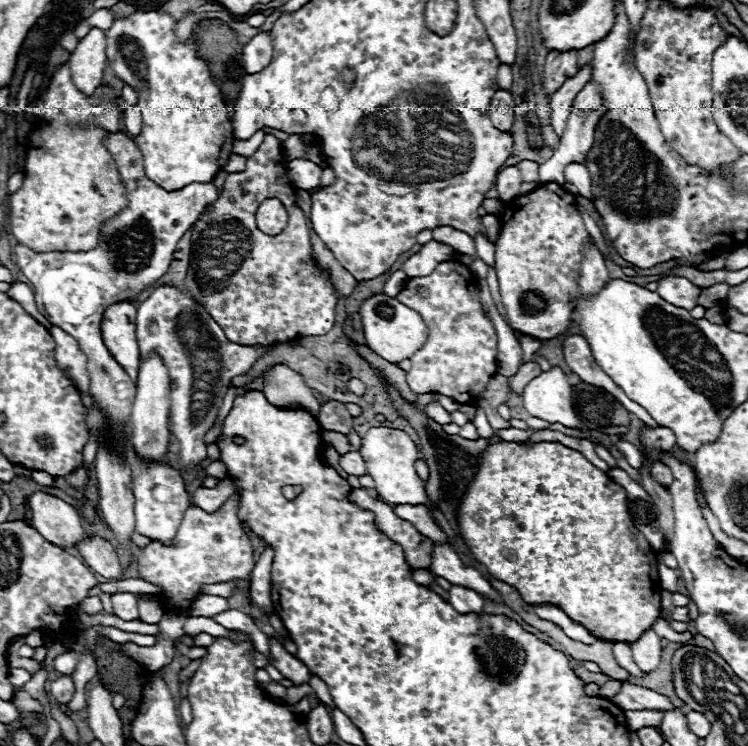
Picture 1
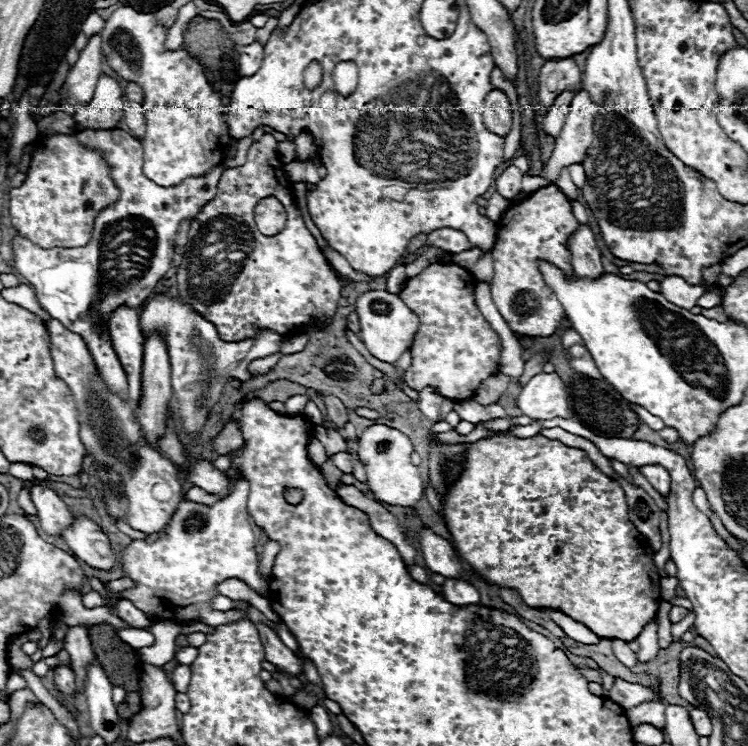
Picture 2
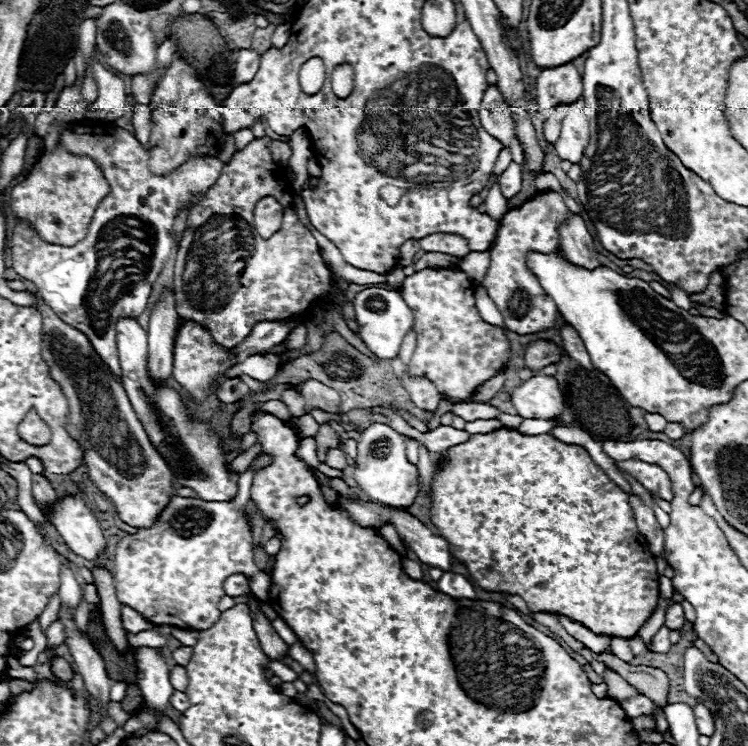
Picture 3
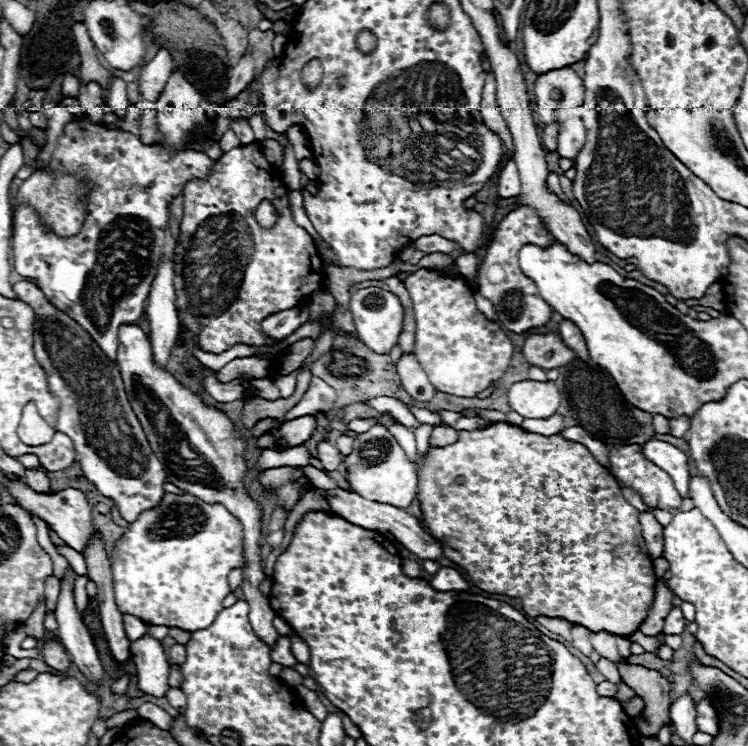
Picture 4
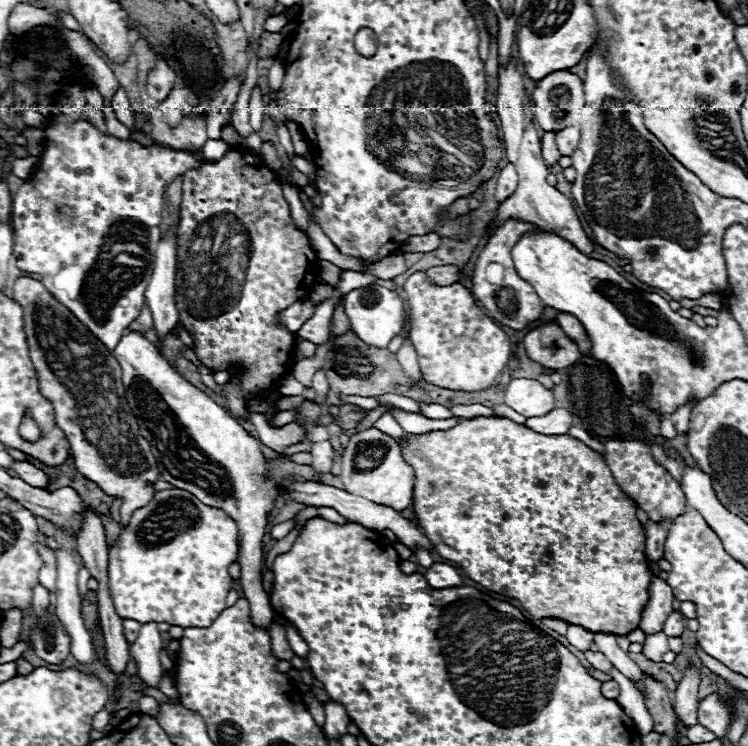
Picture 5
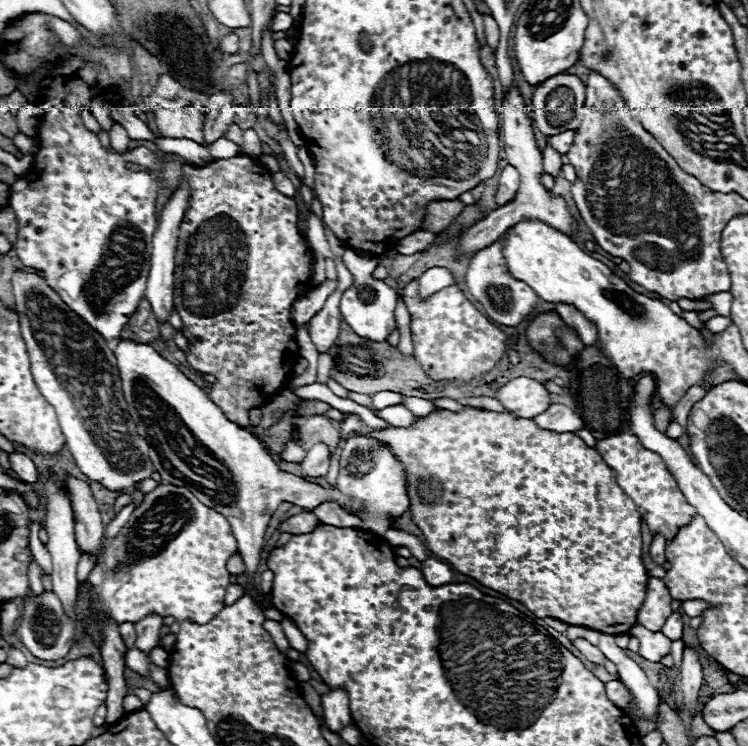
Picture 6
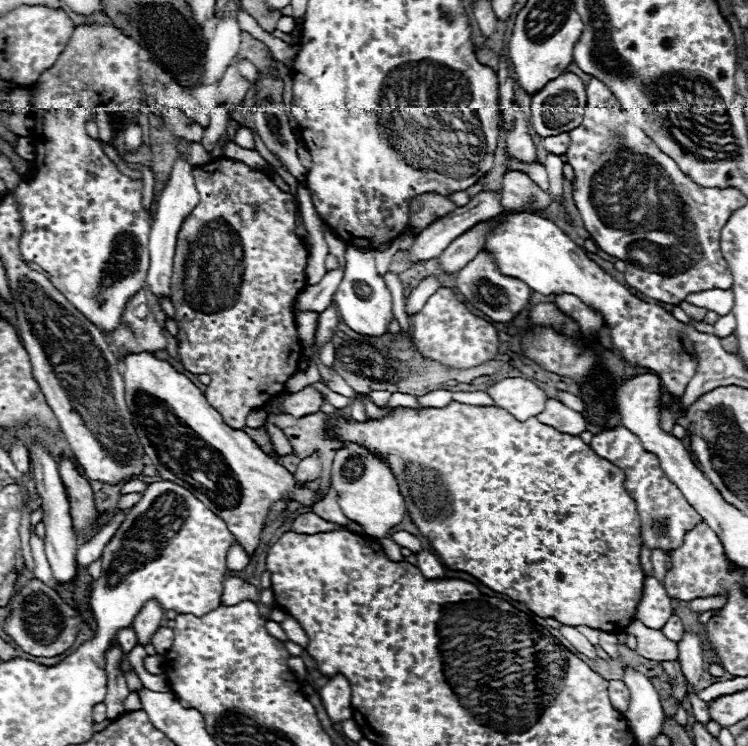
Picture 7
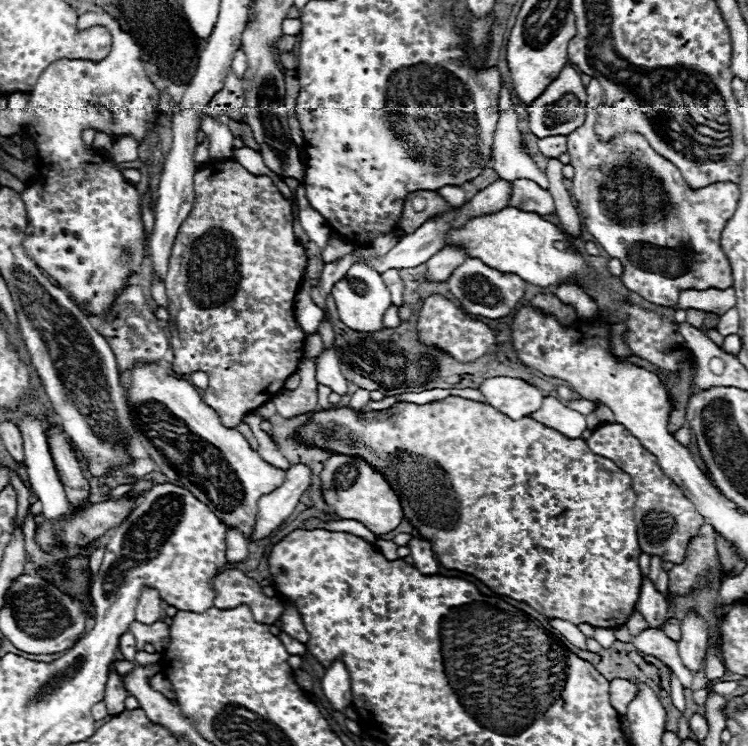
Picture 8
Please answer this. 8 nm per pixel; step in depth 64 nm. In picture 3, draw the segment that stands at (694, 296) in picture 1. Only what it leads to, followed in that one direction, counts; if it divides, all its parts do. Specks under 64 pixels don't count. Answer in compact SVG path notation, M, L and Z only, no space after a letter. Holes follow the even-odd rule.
M668 286L668 290L672 292L672 302L684 310L690 310L692 308L692 302L690 302L690 296L686 296L682 290L674 290Z

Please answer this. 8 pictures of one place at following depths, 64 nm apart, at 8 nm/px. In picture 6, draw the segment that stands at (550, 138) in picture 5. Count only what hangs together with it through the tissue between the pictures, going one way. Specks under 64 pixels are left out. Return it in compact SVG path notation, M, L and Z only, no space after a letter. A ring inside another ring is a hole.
M546 146L546 150L542 152L542 162L544 162L544 170L550 174L550 176L554 176L554 180L558 178L558 174L560 174L560 168L562 168L562 154L558 154L556 150L552 150L550 146Z

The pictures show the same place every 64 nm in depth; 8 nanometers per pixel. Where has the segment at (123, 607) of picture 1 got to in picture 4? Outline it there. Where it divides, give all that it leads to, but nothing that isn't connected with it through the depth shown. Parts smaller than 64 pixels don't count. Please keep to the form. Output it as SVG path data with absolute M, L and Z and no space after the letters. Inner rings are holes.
M124 614L124 632L126 632L126 636L128 636L130 642L138 640L146 632L146 628L148 628L148 624L144 624L140 618Z

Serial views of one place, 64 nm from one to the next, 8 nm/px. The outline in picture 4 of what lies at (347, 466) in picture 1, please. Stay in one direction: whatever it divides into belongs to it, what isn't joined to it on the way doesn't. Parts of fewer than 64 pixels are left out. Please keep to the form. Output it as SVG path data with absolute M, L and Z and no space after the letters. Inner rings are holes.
M320 442L316 446L316 452L316 458L322 462L324 470L338 470L338 466L342 464L342 454L330 442Z

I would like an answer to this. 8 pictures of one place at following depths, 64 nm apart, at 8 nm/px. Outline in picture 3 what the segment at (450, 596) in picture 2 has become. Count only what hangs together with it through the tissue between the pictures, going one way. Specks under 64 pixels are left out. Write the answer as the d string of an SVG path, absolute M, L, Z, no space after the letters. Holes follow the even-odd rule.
M444 572L442 578L436 582L436 588L452 598L476 598L474 586L462 574L456 572Z

